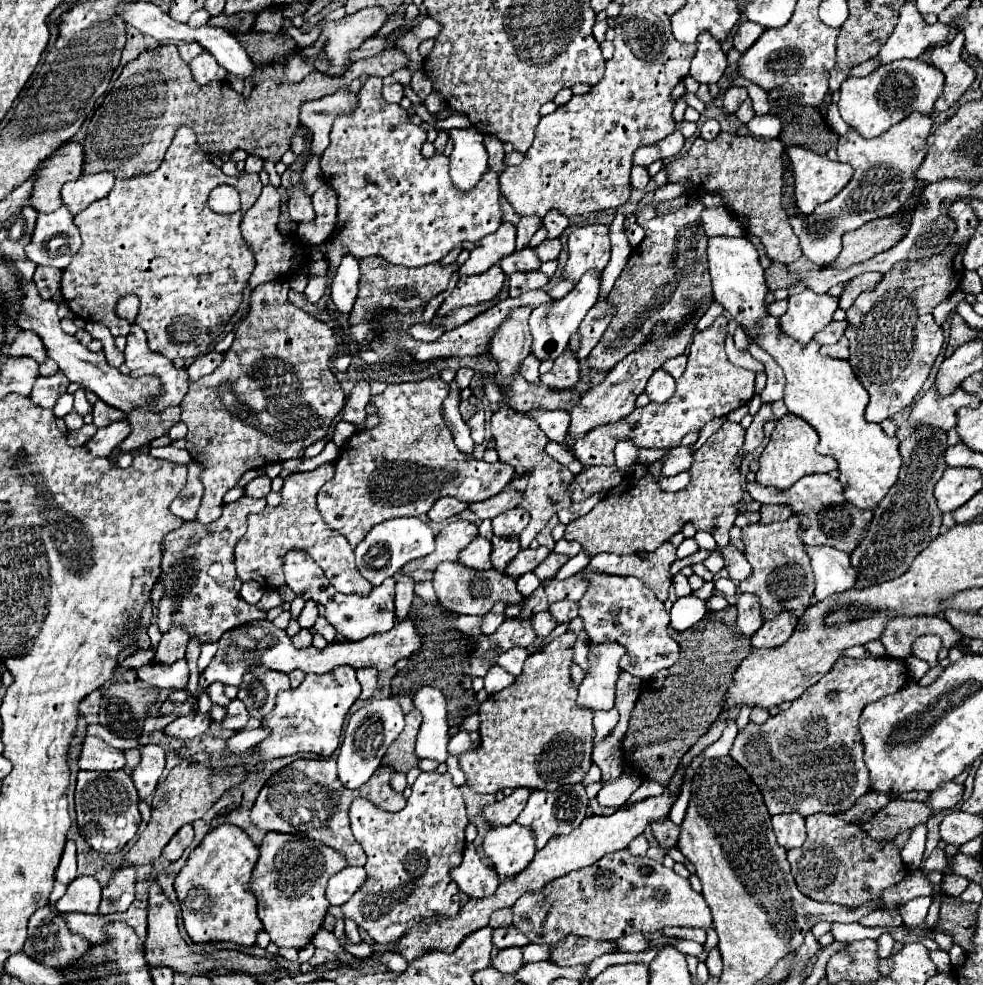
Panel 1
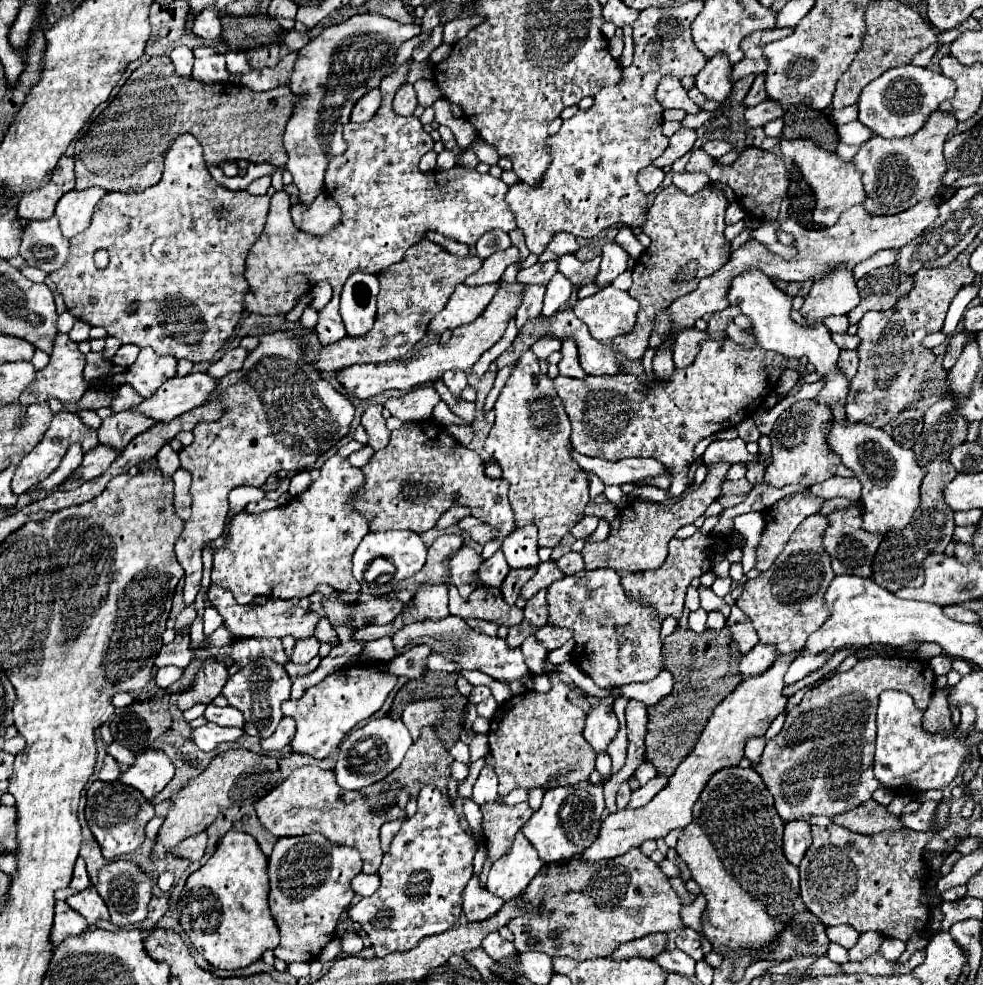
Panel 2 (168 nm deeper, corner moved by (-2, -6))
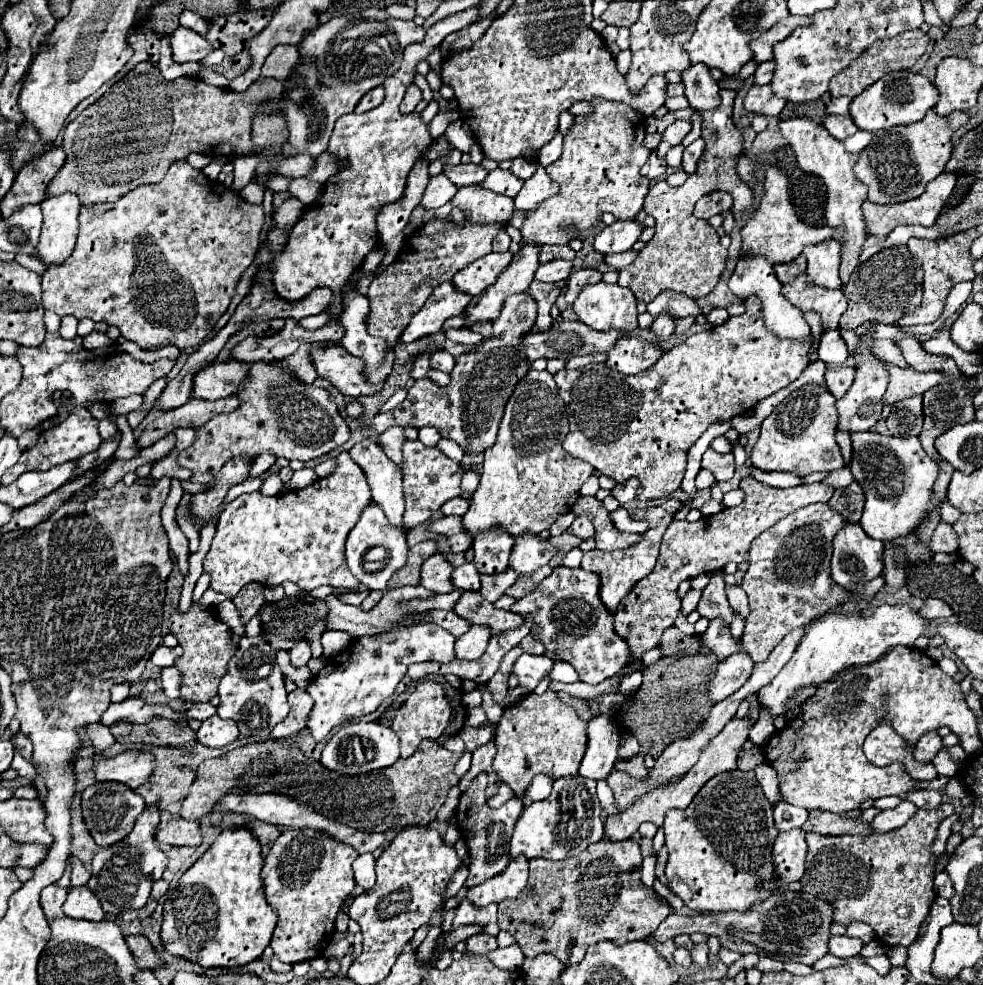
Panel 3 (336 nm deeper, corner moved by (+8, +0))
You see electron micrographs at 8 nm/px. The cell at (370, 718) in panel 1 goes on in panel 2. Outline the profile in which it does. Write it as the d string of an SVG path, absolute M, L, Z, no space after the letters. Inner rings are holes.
M390 717L372 719L364 727L352 729L338 747L338 759L334 765L334 775L336 775L338 785L342 789L358 791L362 787L368 787L384 779L402 763L410 745L412 745L410 731L400 719L390 719Z

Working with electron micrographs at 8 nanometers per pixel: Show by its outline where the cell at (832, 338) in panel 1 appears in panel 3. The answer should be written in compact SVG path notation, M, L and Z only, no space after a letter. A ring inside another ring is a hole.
M836 329L822 335L818 345L818 359L826 365L842 365L848 357L848 347Z

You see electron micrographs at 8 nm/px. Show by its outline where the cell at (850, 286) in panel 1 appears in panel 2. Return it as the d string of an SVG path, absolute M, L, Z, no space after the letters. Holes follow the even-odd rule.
M888 265L874 269L872 273L858 279L860 303L848 313L850 323L858 323L866 311L890 311L896 307L898 299L912 291L914 275L898 271L898 267Z

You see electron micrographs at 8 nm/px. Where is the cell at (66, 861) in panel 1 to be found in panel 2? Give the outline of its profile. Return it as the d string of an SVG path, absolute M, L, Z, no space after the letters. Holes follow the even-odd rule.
M80 857L78 861L76 861L76 867L74 867L74 877L72 877L72 883L70 883L70 887L74 889L74 891L82 891L82 889L88 889L92 883L90 883L90 879L88 879L88 873L86 873L86 865L84 865L84 859Z

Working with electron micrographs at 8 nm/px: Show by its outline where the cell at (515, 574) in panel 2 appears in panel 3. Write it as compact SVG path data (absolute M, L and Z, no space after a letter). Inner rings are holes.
M506 569L502 573L496 573L496 575L482 575L480 581L482 581L482 587L480 587L480 593L484 599L488 599L490 603L498 601L506 589L518 579L518 573L514 569Z

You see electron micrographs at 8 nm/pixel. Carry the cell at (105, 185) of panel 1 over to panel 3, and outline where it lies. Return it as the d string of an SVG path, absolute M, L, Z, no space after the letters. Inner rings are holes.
M62 193L40 203L44 225L38 255L44 265L62 263L74 249L78 237L80 199L76 193Z

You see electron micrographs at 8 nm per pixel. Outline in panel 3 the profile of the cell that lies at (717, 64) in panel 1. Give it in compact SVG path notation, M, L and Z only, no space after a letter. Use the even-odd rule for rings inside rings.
M704 63L682 71L682 83L686 87L686 97L692 109L716 109L716 105L720 105L720 87Z

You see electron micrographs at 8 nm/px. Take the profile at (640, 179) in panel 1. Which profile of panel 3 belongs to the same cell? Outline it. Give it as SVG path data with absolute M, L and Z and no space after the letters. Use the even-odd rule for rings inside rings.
M652 153L650 159L646 161L646 165L640 169L640 175L642 177L648 177L650 181L654 181L654 179L662 177L664 171L666 171L666 161L662 157L658 157L656 153Z

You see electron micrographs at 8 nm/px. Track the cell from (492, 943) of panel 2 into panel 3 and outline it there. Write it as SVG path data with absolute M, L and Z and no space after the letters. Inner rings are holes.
M478 933L478 935L470 937L466 941L466 945L468 945L468 953L474 953L474 955L486 955L498 947L496 937L486 935L486 933Z

